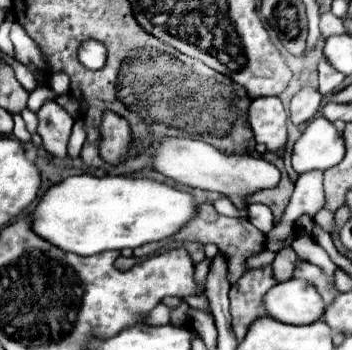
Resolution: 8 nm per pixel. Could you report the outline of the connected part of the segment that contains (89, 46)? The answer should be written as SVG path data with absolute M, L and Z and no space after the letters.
M95 39L83 41L77 55L79 55L79 61L87 69L101 69L105 65L105 61L107 61L107 49L105 49L105 45L101 45Z

